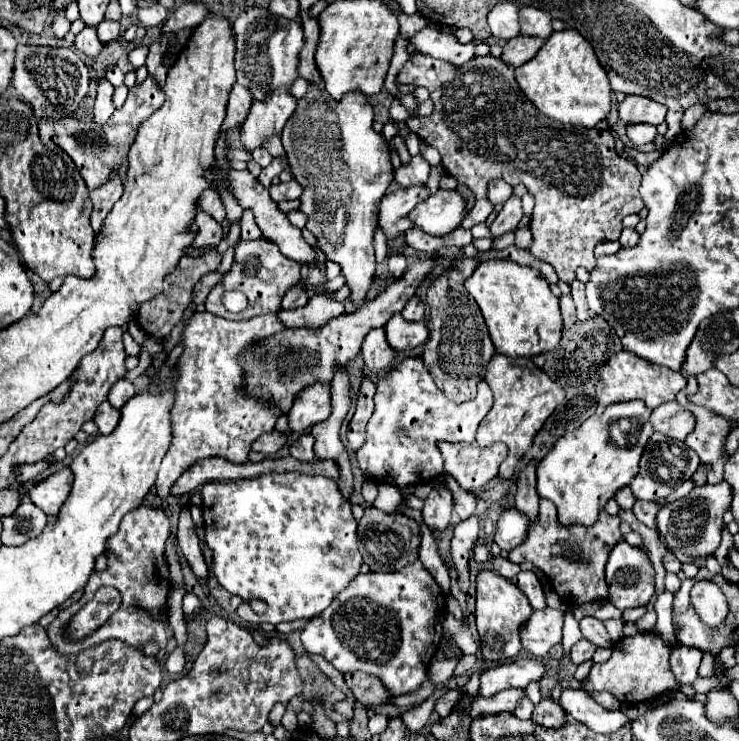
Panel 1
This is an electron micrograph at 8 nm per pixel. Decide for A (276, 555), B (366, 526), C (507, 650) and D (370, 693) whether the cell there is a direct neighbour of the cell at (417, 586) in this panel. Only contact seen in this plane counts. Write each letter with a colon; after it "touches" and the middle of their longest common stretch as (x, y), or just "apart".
A: touches (335, 597)
B: touches (394, 571)
C: apart
D: touches (372, 675)

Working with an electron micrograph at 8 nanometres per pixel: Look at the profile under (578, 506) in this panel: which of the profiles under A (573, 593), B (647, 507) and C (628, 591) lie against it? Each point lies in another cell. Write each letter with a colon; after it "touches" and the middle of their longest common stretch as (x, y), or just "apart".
A: touches (566, 524)
B: apart
C: apart

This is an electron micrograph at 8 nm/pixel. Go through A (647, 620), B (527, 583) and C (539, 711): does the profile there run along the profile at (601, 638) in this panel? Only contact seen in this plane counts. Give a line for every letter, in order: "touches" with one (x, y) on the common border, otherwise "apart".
A: apart
B: apart
C: apart

